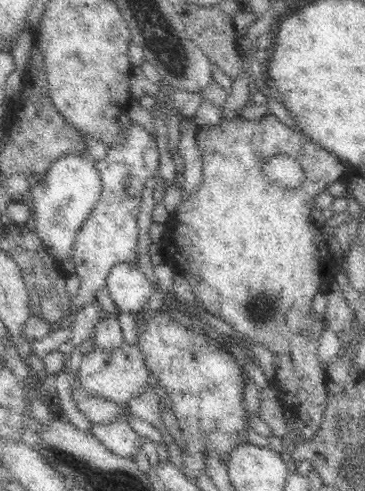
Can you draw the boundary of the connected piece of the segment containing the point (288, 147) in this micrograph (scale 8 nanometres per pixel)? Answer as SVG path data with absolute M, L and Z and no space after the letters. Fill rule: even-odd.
M267 114L258 122L245 121L241 117L231 120L231 122L221 120L221 122L217 124L217 127L214 127L213 129L198 131L197 136L195 136L195 143L197 143L196 146L202 159L202 184L188 202L181 202L180 206L175 210L173 218L177 220L177 224L175 224L175 230L173 230L173 236L171 236L171 244L167 246L169 250L165 250L165 258L169 260L169 266L173 269L173 273L178 273L189 282L199 309L203 309L211 313L213 316L216 316L221 321L230 324L233 327L233 330L241 337L262 344L269 352L272 352L275 355L277 370L274 385L278 390L281 406L284 410L289 411L291 414L301 419L301 421L305 422L305 424L316 433L324 422L328 408L326 373L318 365L316 359L317 343L319 342L319 337L326 326L323 320L315 317L311 309L311 304L313 296L320 292L321 282L323 282L321 266L319 266L317 258L321 258L321 256L323 256L323 258L329 258L329 254L325 252L325 248L328 245L325 237L321 235L320 226L315 224L310 216L311 209L314 208L314 199L321 192L327 190L326 188L328 185L338 181L344 171L347 170L348 166L341 162L337 156L334 156L333 154L317 147L317 145L307 141L307 139L303 137L303 134L299 133L296 129L285 125L280 119L272 114ZM278 155L293 158L304 170L304 184L301 188L297 188L297 191L283 191L282 188L267 183L265 177L261 175L261 166L265 164L265 160L271 158L271 156Z

